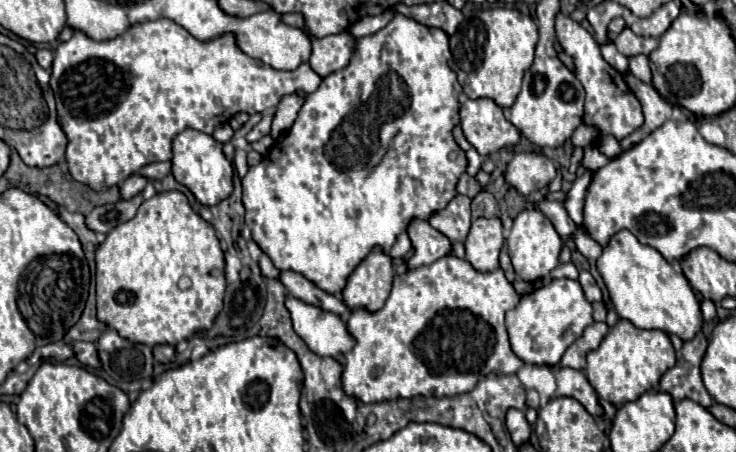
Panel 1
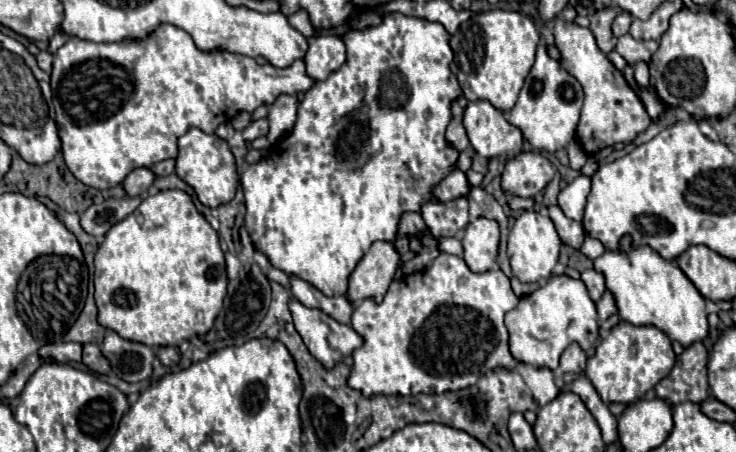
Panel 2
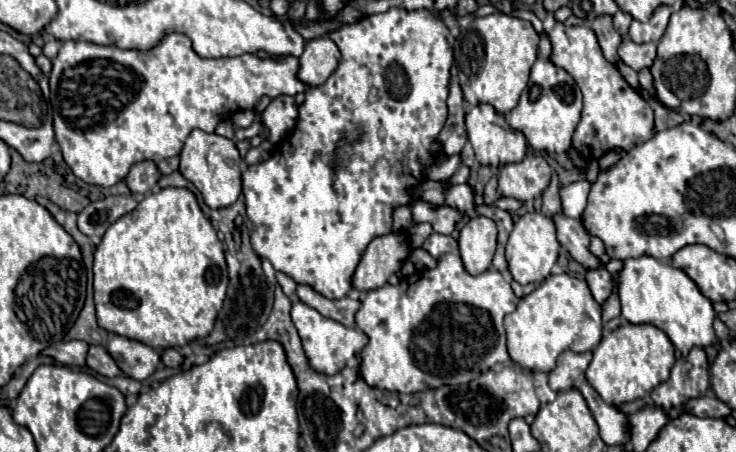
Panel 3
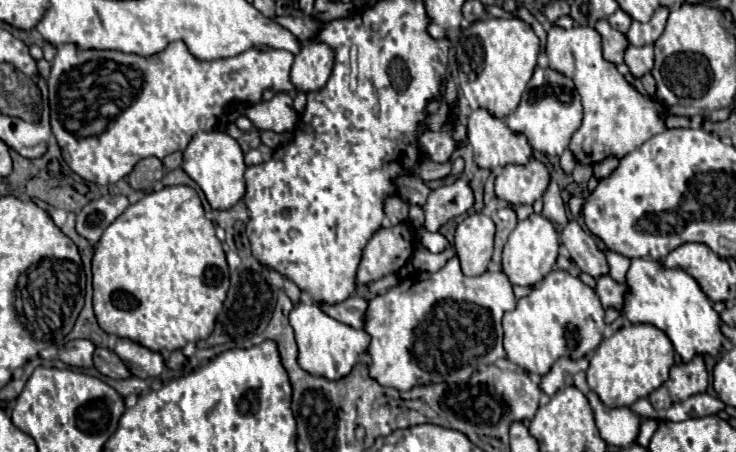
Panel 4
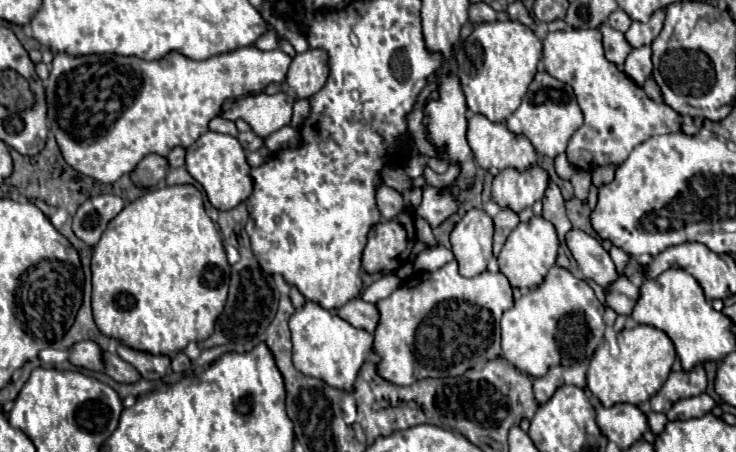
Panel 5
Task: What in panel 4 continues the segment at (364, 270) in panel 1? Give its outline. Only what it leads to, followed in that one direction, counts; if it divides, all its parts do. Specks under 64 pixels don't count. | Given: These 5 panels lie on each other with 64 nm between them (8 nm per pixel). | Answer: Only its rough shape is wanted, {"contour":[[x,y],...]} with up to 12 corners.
{"contour":[[396,224],[374,232],[358,282],[398,272],[414,252],[414,230]]}

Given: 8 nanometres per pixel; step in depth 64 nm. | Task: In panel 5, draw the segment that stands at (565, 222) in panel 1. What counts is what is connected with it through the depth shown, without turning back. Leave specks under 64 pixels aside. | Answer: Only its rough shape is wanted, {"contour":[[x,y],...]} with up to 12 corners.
{"contour":[[572,230],[566,244],[584,278],[608,290],[616,266],[594,236]]}

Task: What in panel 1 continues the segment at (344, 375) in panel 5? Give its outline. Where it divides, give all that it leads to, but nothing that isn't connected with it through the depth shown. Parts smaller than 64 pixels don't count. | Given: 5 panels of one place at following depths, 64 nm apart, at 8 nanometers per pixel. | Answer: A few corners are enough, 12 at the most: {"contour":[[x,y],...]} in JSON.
{"contour":[[286,298],[296,334],[314,354],[354,348],[336,314]]}

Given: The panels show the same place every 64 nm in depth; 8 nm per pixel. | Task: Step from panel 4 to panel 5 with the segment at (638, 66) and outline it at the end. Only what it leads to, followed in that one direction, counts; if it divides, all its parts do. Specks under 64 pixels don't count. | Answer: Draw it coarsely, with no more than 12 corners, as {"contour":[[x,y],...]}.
{"contour":[[640,46],[630,52],[624,72],[644,84],[652,72],[652,50]]}

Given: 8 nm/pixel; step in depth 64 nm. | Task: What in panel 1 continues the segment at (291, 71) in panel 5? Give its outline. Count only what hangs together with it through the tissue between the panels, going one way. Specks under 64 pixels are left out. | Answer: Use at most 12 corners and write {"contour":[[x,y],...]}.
{"contour":[[354,36],[312,38],[310,68],[326,78],[352,58]]}

